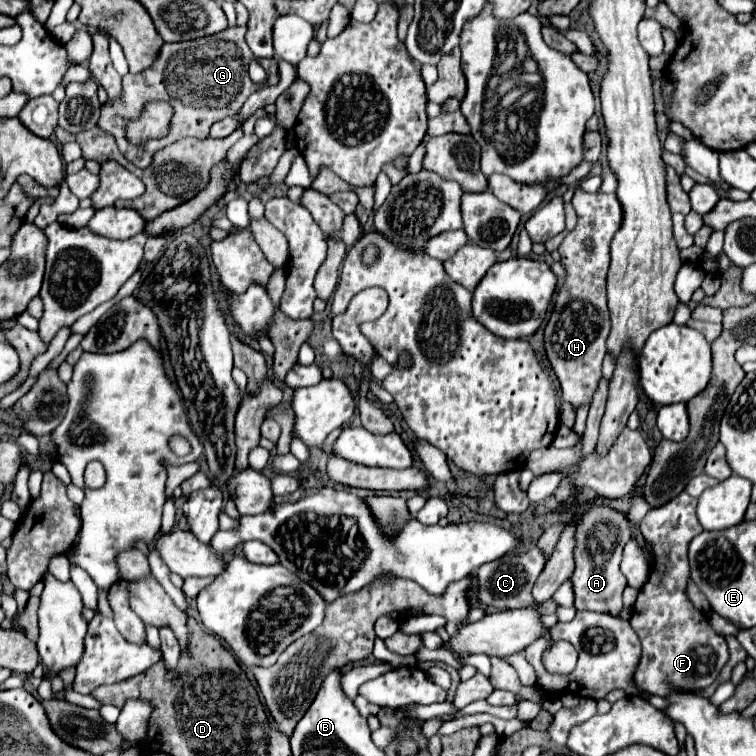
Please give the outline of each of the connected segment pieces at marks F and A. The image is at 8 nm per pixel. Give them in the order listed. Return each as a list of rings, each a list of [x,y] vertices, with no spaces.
[[[682,492],[668,504],[652,508],[642,524],[642,536],[654,546],[654,564],[650,580],[638,594],[630,624],[642,642],[642,656],[634,672],[634,686],[648,694],[666,696],[670,690],[702,690],[708,688],[722,666],[728,662],[728,646],[724,636],[716,634],[706,614],[696,610],[686,596],[688,544],[704,528],[696,516],[698,500]]]
[[[594,508],[578,520],[576,532],[576,570],[572,574],[574,594],[576,594],[576,608],[590,608],[594,612],[606,612],[610,616],[620,616],[622,604],[622,590],[626,588],[626,578],[620,572],[622,548],[632,538],[630,522],[614,510],[608,508]]]

